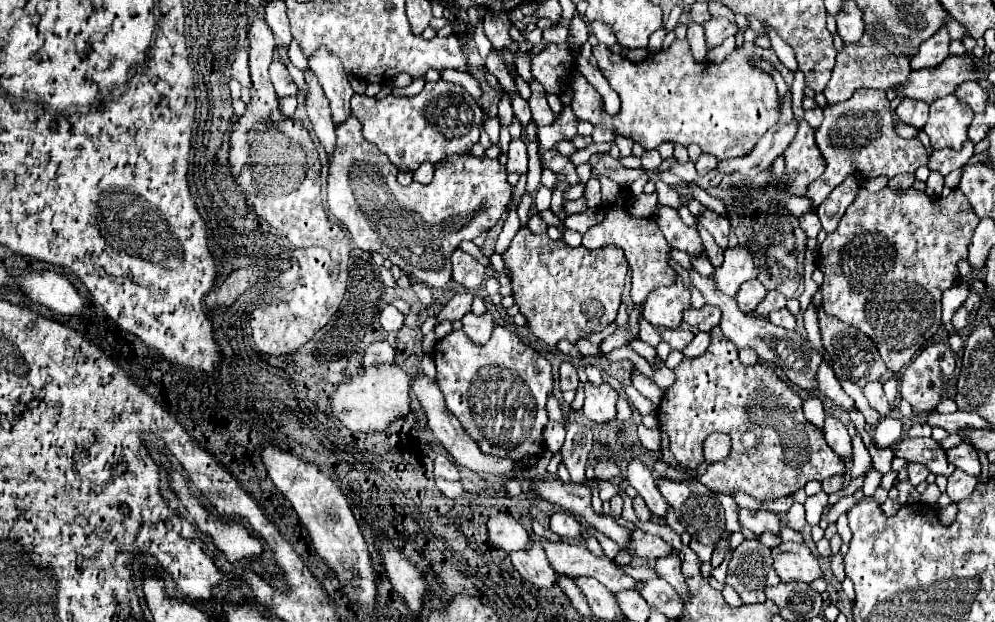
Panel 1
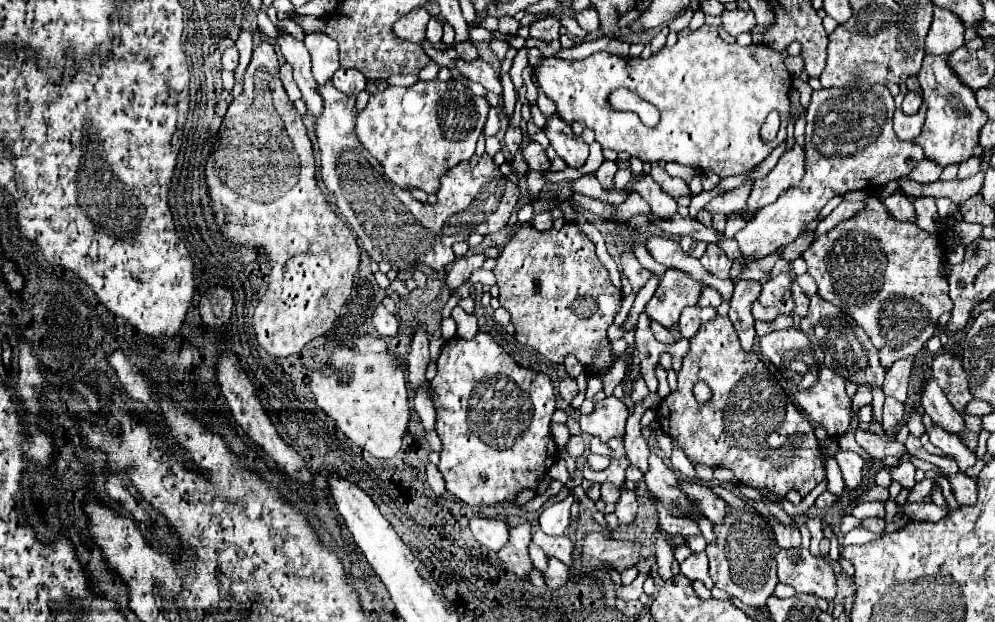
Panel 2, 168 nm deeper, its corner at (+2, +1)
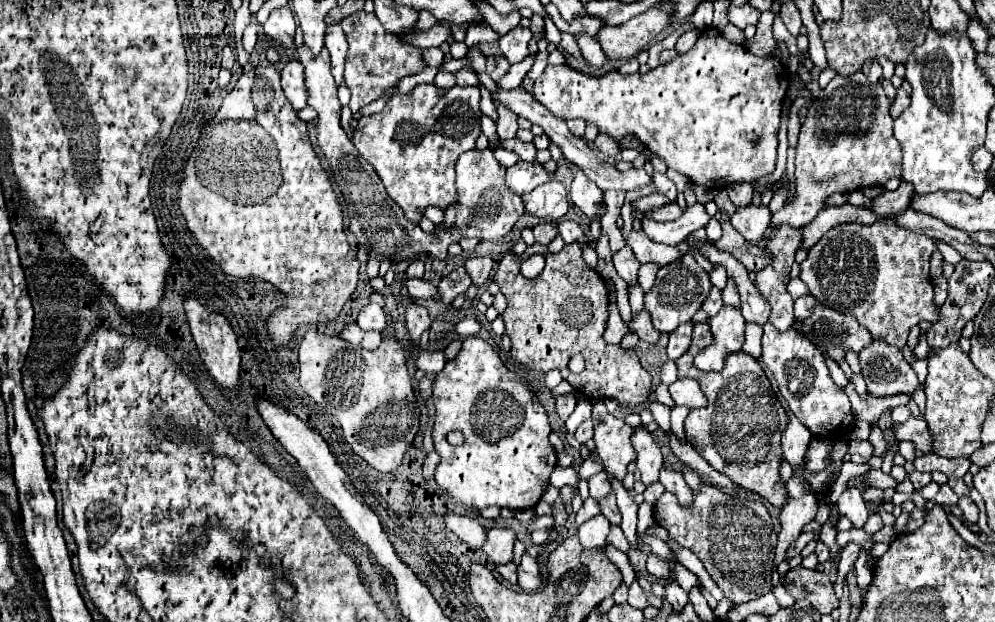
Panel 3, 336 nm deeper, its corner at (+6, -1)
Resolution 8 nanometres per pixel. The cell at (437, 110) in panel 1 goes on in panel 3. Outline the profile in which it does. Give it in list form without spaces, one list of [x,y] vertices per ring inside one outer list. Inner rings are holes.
[[[418,85],[408,95],[394,95],[380,113],[370,117],[360,117],[358,127],[352,135],[352,143],[358,153],[376,169],[382,179],[386,193],[394,199],[394,203],[404,211],[404,217],[412,223],[420,223],[426,207],[434,205],[440,209],[448,209],[458,203],[456,185],[454,185],[454,165],[464,151],[472,151],[476,139],[480,137],[480,117],[482,111],[478,107],[480,91],[478,87],[452,87],[448,91],[438,89],[436,85]]]

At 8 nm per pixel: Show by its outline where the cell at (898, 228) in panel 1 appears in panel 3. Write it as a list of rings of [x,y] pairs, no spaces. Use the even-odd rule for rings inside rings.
[[[880,219],[872,225],[846,223],[828,231],[800,263],[800,279],[806,283],[808,293],[826,307],[834,311],[852,313],[874,339],[884,339],[894,347],[904,347],[910,327],[920,321],[936,321],[938,309],[934,307],[934,289],[930,281],[930,257],[936,251],[936,241],[928,235],[908,231],[900,227],[894,219]]]

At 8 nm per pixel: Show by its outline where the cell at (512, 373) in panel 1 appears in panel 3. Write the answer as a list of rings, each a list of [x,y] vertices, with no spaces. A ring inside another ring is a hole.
[[[480,337],[464,339],[458,357],[436,375],[432,399],[436,405],[432,437],[442,457],[436,469],[438,485],[476,511],[492,505],[512,511],[534,507],[556,467],[556,451],[548,441],[552,429],[540,401],[514,371],[506,369],[492,345]],[[450,431],[464,435],[460,447],[446,441]]]

